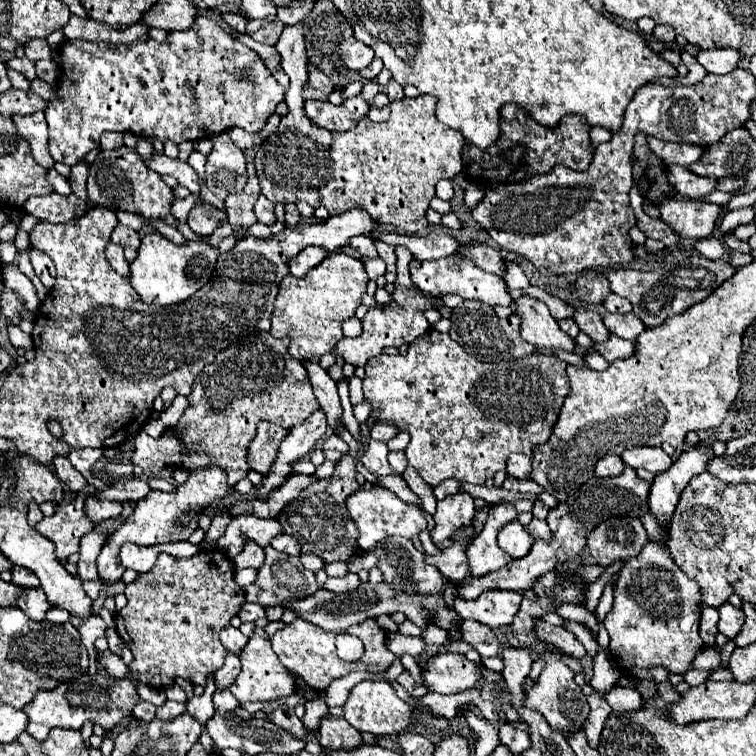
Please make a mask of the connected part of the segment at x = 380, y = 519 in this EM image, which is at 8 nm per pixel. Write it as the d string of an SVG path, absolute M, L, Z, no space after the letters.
M372 487L368 491L358 489L356 493L352 493L352 497L348 497L348 513L352 521L356 521L356 527L360 533L356 541L358 541L358 549L362 551L372 551L380 541L384 541L384 537L402 535L402 537L412 539L412 537L418 537L418 533L426 529L424 513L416 505L408 505L400 501L386 487Z

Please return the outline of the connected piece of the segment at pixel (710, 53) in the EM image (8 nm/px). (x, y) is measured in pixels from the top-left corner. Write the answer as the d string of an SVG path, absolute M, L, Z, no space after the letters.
M711 49L701 51L697 60L705 68L707 73L726 75L732 69L736 69L740 55L734 49Z

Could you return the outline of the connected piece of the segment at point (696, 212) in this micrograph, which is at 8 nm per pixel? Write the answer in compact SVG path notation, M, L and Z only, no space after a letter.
M670 199L656 205L660 219L682 239L704 239L716 227L722 209L714 203Z

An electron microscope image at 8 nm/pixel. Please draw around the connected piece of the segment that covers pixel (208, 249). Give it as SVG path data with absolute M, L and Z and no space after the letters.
M150 233L142 241L138 249L138 257L130 263L132 269L130 281L144 303L152 303L152 305L180 303L190 295L194 295L200 287L204 287L204 283L208 283L208 277L216 267L218 255L220 251L202 239L176 245L166 237L162 237L160 233Z

